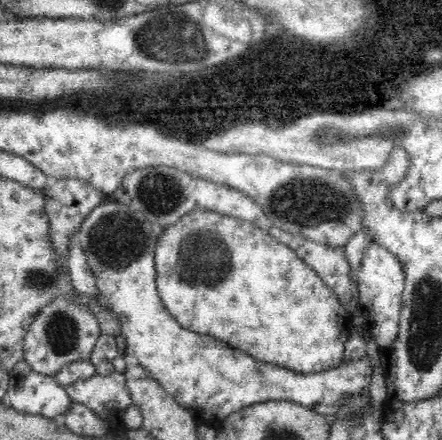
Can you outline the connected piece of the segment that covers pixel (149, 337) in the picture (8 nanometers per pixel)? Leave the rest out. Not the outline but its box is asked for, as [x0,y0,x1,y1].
[76,196,373,422]

